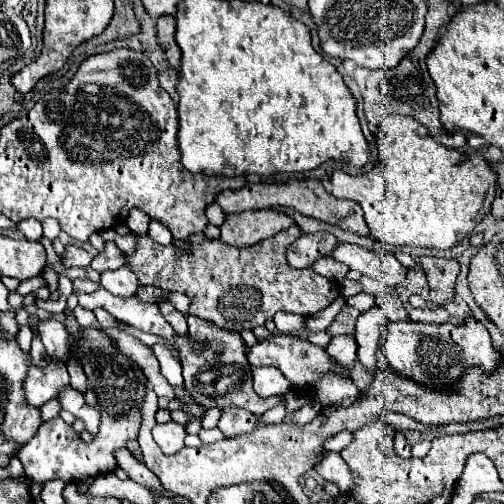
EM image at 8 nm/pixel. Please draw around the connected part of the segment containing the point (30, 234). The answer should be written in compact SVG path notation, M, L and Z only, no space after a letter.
M25 218L25 220L17 222L15 226L19 232L25 234L27 240L39 240L41 238L41 222L35 218Z

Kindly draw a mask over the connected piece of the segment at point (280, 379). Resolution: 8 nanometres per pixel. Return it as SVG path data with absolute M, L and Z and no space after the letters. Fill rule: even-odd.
M261 366L261 368L253 368L253 390L261 398L285 396L289 392L289 382L277 368Z

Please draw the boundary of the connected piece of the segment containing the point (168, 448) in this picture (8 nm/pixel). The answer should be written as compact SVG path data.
M177 422L155 424L155 428L153 428L153 438L159 444L159 448L163 450L163 454L167 454L167 456L177 454L185 446L183 444L185 436L187 436L185 428L181 424L177 424Z

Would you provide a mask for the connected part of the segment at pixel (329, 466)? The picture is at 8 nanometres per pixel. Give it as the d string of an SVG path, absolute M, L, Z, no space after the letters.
M329 452L323 462L317 464L317 472L327 480L333 482L341 494L353 494L353 474L349 474L349 466L337 452Z

